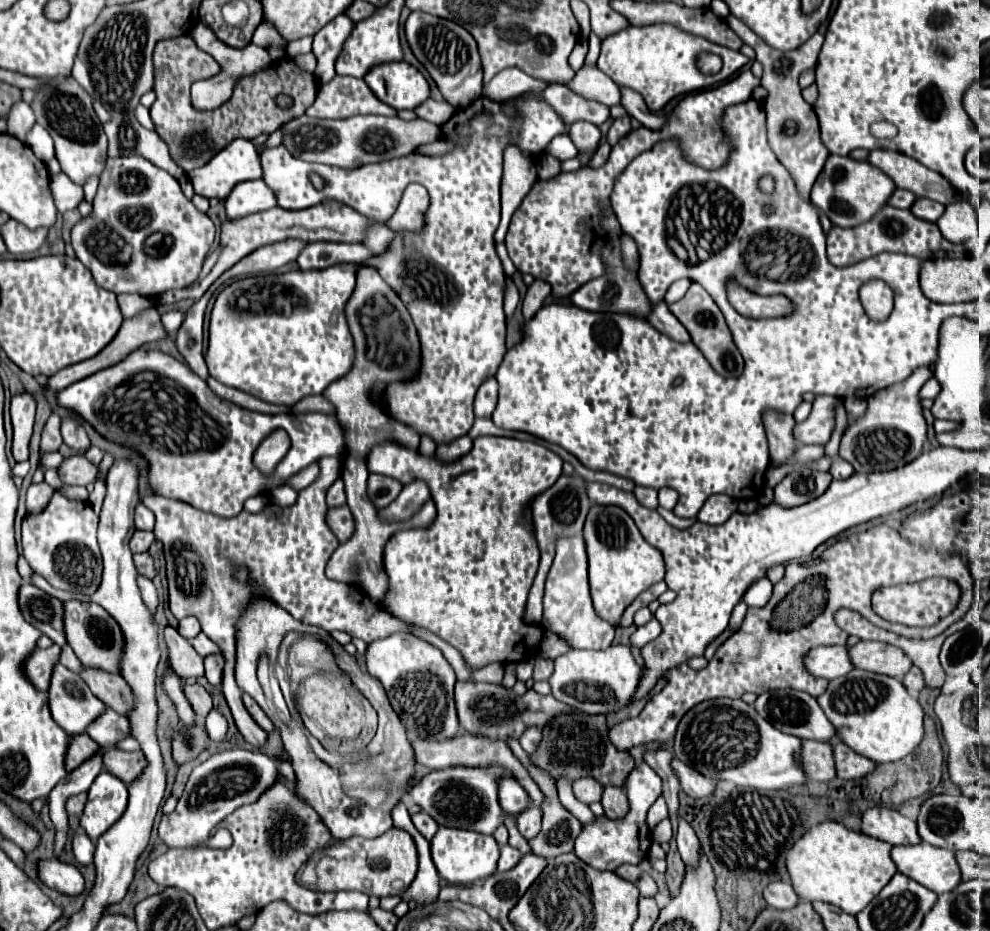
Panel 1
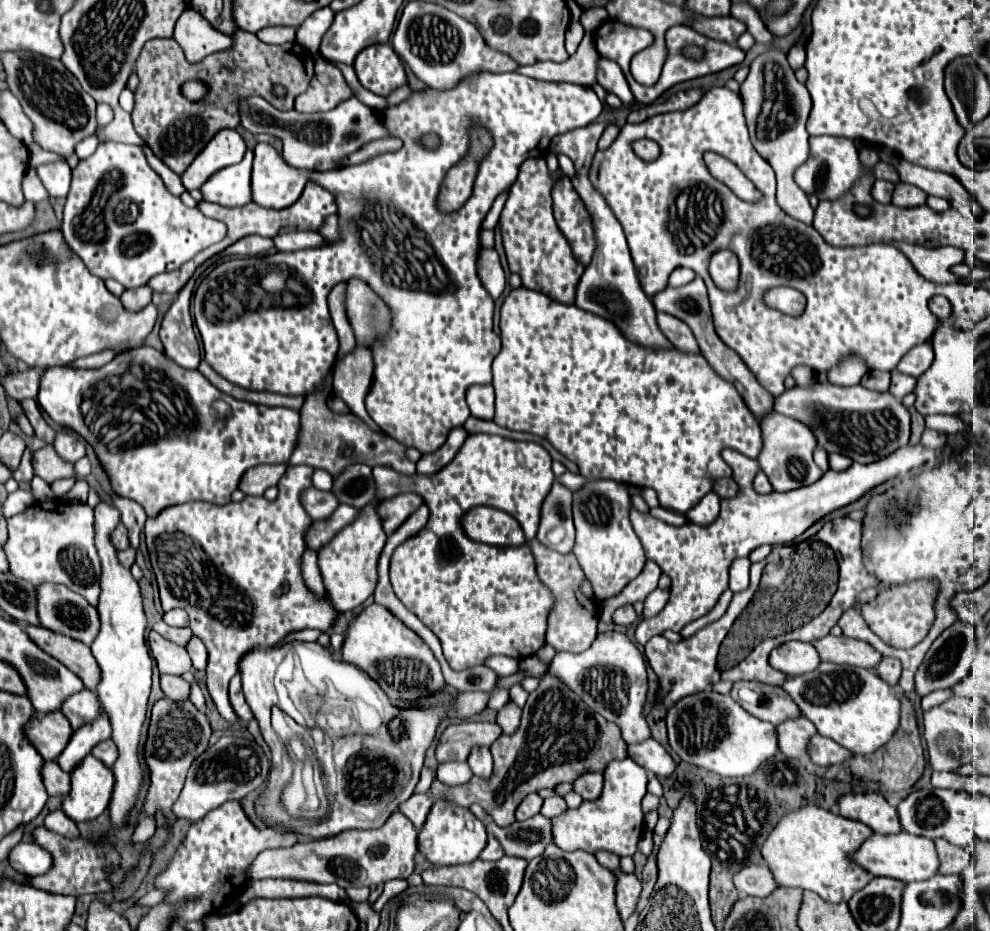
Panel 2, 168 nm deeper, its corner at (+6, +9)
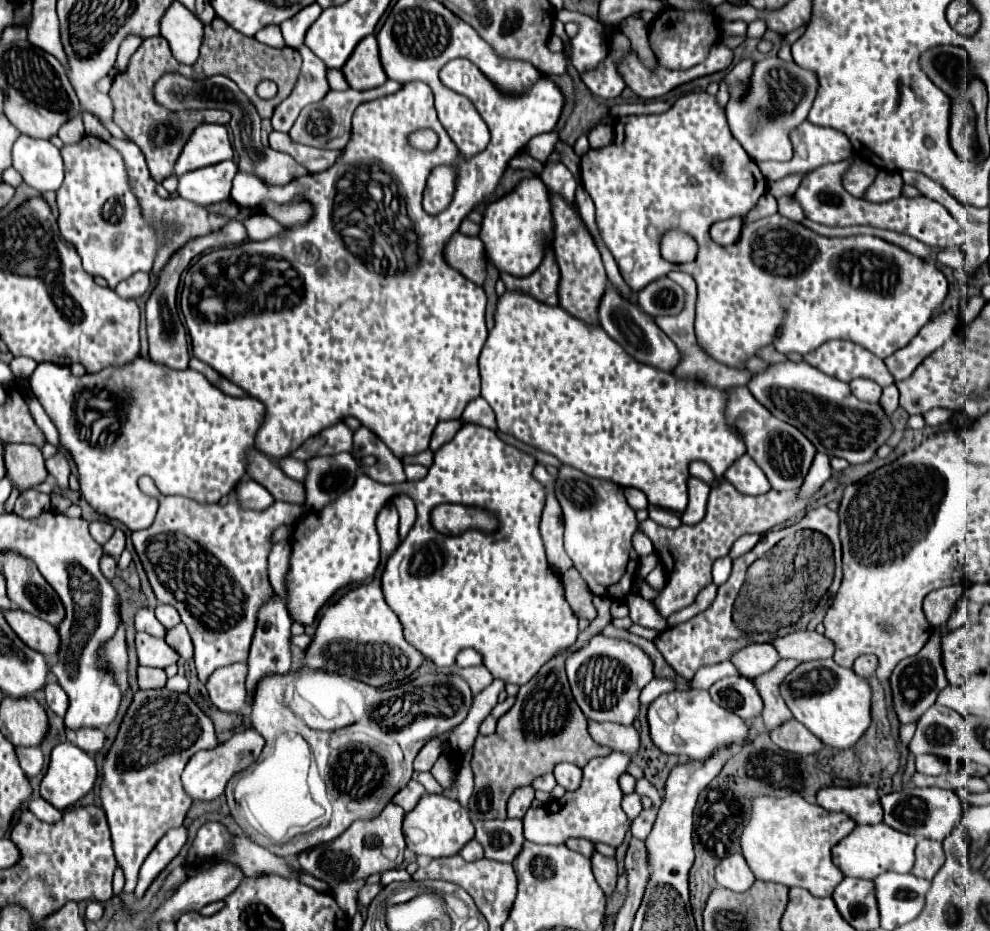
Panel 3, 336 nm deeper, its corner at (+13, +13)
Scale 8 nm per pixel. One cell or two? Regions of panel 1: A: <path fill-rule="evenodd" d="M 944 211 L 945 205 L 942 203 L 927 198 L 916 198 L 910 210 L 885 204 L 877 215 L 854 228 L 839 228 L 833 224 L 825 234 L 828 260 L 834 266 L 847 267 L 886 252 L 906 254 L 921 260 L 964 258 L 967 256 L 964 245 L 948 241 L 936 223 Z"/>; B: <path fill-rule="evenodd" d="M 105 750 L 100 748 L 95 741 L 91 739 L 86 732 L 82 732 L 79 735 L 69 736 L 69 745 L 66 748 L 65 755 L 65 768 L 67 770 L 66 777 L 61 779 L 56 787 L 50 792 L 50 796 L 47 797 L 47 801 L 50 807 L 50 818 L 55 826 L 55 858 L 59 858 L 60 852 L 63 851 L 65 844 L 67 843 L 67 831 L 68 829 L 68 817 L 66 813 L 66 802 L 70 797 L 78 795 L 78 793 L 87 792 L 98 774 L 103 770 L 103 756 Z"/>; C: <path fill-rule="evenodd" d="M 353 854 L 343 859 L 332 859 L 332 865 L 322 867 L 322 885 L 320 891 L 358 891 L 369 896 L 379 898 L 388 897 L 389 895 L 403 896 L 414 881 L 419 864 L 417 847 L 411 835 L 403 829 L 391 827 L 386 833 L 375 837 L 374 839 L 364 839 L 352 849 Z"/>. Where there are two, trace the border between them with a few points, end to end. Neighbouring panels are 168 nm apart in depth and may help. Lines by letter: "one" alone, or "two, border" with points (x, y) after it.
A: two, border (908, 210), (915, 216), (935, 222)
B: two, border (101, 749), (98, 749), (76, 768), (67, 772)
C: one

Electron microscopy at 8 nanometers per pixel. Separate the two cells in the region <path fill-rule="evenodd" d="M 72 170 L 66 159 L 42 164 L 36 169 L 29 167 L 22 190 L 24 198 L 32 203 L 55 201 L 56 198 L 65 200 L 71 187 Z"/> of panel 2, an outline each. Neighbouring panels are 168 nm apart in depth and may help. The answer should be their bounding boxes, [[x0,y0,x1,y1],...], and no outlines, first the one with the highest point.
[[35,159,72,201],[22,168,52,203]]

